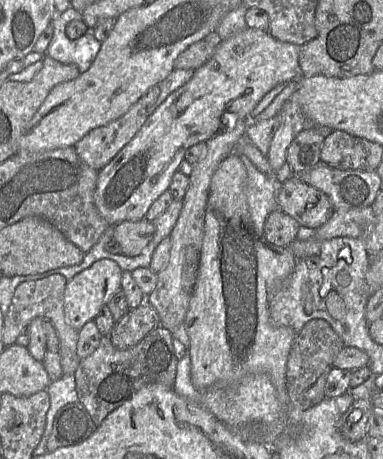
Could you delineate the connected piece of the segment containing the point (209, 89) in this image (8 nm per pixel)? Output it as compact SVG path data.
M247 27L228 39L222 40L212 58L195 71L185 85L172 92L147 118L136 136L117 155L98 171L95 190L95 205L110 225L123 221L139 221L152 203L166 190L191 146L206 142L222 128L222 115L233 112L249 118L255 106L274 87L300 77L299 53L301 46L282 42L268 31Z

